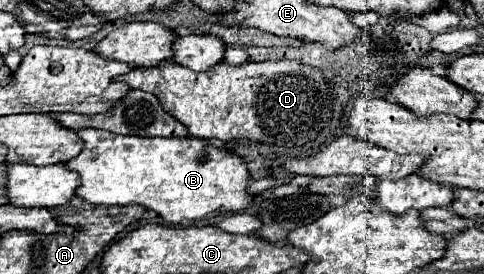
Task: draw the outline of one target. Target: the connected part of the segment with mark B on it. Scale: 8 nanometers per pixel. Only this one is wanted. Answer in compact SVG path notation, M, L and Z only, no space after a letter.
M83 128L83 130L77 130L77 134L85 146L79 156L71 158L63 166L79 174L81 184L75 194L91 204L97 204L97 206L141 204L147 210L155 210L169 224L185 224L209 214L217 216L219 212L243 210L253 200L253 196L245 192L247 180L249 180L249 170L245 162L237 154L229 154L225 148L215 146L215 142L193 138L193 136L185 136L185 138L121 136L105 130L95 130L95 128Z

